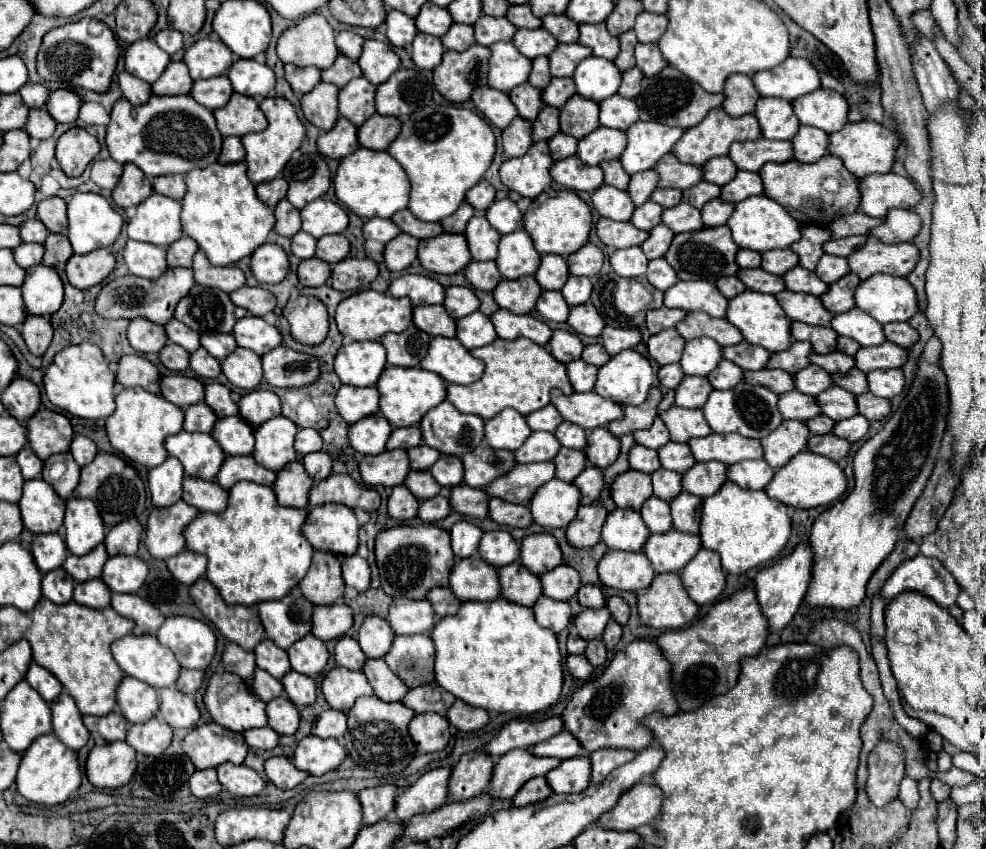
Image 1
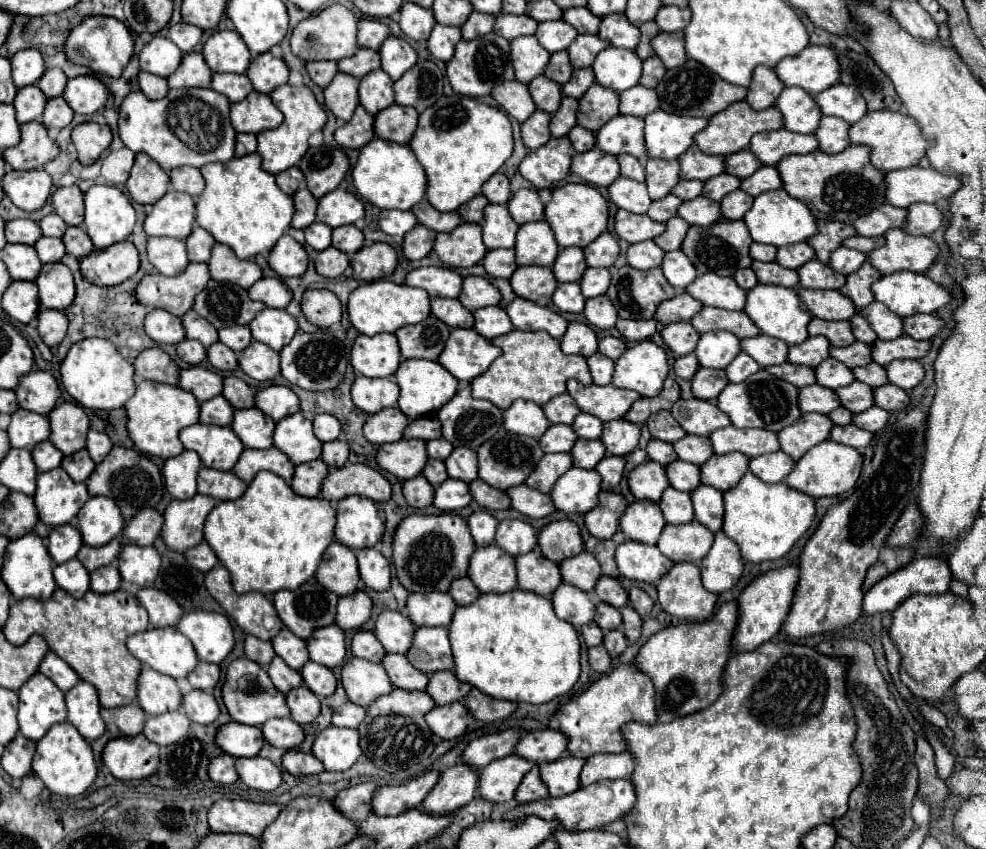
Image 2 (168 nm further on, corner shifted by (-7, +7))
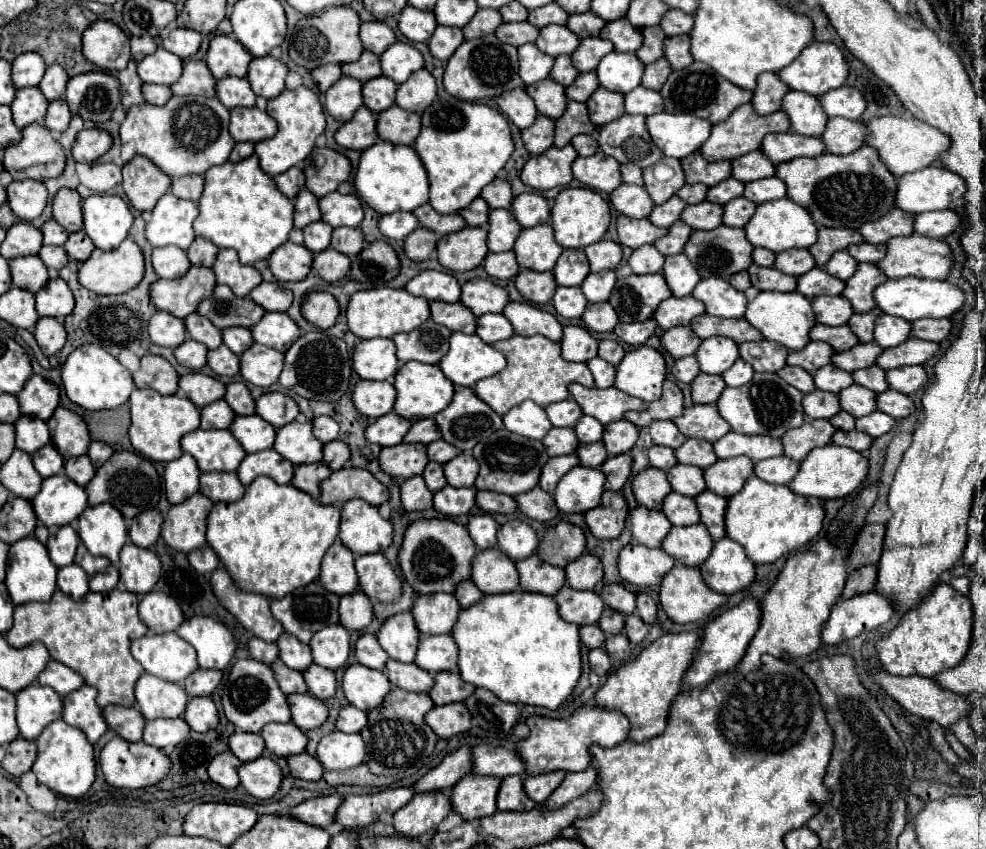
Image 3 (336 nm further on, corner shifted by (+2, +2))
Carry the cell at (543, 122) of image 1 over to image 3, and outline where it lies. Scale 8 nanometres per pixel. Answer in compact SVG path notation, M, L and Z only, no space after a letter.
M568 101L566 111L560 119L554 121L554 145L556 147L564 147L570 143L570 139L574 135L580 133L588 133L594 129L594 125L588 119L588 109L586 103L576 103L576 101Z

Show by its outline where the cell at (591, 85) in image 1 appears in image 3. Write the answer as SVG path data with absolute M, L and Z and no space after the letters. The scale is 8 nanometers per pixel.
M608 53L596 67L600 87L616 93L628 93L640 85L644 63L634 53Z

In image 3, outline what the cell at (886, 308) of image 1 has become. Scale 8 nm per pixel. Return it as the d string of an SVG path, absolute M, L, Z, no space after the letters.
M908 277L908 279L896 279L896 281L888 279L886 283L878 285L874 291L874 301L882 313L896 315L896 317L908 319L912 323L912 321L924 319L924 317L950 317L952 313L956 313L962 307L964 293L948 281L930 281L930 279Z

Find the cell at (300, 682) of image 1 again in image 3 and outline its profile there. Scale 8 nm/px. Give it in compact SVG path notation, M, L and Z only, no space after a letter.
M310 665L306 671L302 671L304 681L308 685L308 693L312 693L316 699L328 699L336 693L336 677L334 671L318 667L318 665Z

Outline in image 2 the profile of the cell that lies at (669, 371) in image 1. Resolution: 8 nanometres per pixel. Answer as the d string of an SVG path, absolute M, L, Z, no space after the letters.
M689 354L689 356L681 356L677 358L677 362L673 364L673 370L677 376L685 378L685 380L691 380L693 374L697 372L699 368L699 362L697 362L697 356L695 354Z

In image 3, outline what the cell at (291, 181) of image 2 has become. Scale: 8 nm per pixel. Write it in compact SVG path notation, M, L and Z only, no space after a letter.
M292 167L286 173L280 173L274 177L276 187L288 197L294 199L298 195L298 191L304 187L304 173L300 167Z

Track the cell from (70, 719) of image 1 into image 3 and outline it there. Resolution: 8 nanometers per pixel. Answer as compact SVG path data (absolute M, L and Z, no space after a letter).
M82 685L64 697L62 719L80 729L90 743L96 743L108 729L100 715L100 707L96 705L96 689L90 685Z

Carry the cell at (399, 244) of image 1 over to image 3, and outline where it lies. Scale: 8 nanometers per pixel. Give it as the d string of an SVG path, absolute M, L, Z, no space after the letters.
M418 227L404 239L404 253L412 261L424 261L436 249L436 241L438 241L436 233Z

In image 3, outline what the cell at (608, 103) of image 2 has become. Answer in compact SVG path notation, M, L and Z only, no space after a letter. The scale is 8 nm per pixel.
M598 87L592 97L586 101L588 105L588 117L590 123L596 127L602 127L614 119L618 119L620 115L624 115L624 97L616 95L608 89Z

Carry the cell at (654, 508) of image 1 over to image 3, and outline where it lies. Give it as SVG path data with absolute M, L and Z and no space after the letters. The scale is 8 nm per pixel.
M668 493L662 505L662 513L668 517L672 525L694 525L700 521L700 513L692 497L684 497L680 493Z

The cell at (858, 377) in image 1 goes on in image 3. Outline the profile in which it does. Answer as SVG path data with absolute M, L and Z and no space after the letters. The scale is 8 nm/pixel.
M872 365L868 369L858 369L852 373L852 377L854 377L854 383L866 389L872 389L874 393L882 393L888 389L888 383L884 379L884 369L880 369L878 365Z

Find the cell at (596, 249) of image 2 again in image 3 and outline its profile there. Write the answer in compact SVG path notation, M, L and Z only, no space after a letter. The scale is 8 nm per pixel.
M602 239L598 243L592 243L584 249L588 261L590 261L590 271L598 273L604 269L616 269L616 265L622 259L622 247L610 239Z

